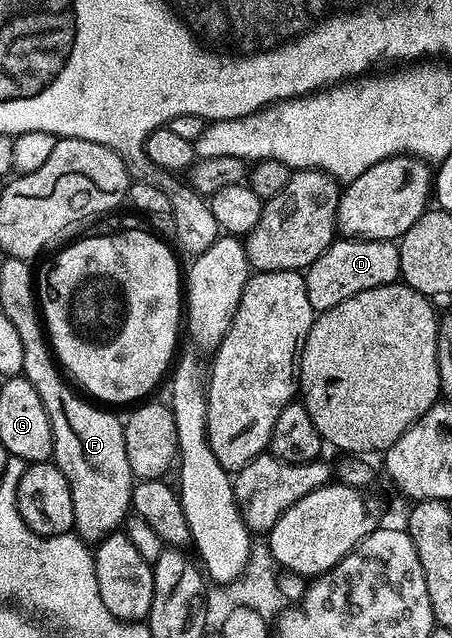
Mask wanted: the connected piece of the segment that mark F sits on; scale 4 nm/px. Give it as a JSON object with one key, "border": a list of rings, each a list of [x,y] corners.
{"border":[[[51,350],[47,355],[36,355],[36,353],[24,355],[23,362],[23,378],[27,379],[40,394],[40,401],[43,402],[45,411],[49,415],[50,424],[53,427],[54,454],[52,459],[64,473],[64,477],[68,481],[69,491],[72,493],[75,532],[79,538],[87,543],[101,542],[123,524],[132,507],[131,493],[134,478],[131,473],[131,466],[128,464],[128,455],[125,452],[123,422],[120,417],[118,419],[114,414],[108,412],[111,410],[101,406],[98,406],[99,408],[94,407],[81,394],[76,395],[74,393],[75,388],[68,381],[68,384],[64,381],[63,372],[57,365]]]}

